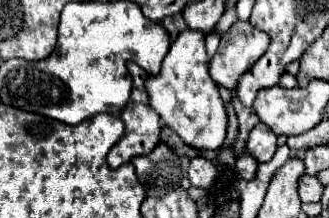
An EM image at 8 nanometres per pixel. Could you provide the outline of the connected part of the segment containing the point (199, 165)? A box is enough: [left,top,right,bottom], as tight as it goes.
[189,158,219,188]

